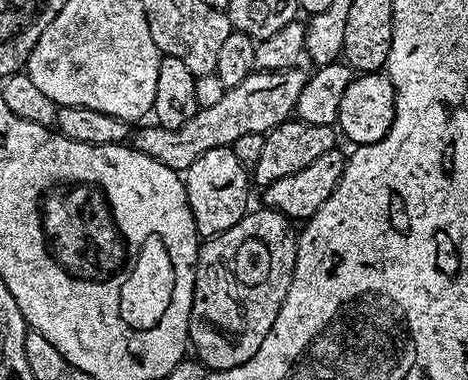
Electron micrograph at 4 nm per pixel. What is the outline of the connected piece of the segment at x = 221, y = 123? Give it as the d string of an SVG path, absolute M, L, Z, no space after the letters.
M300 66L290 67L288 71L254 70L253 74L239 81L239 85L228 88L223 101L200 108L197 115L179 125L179 129L150 125L132 136L132 146L147 157L167 165L172 171L183 173L191 161L203 157L207 149L232 147L239 137L243 137L243 133L264 135L290 118L296 112L299 93L303 93L307 78L306 72L301 70Z

